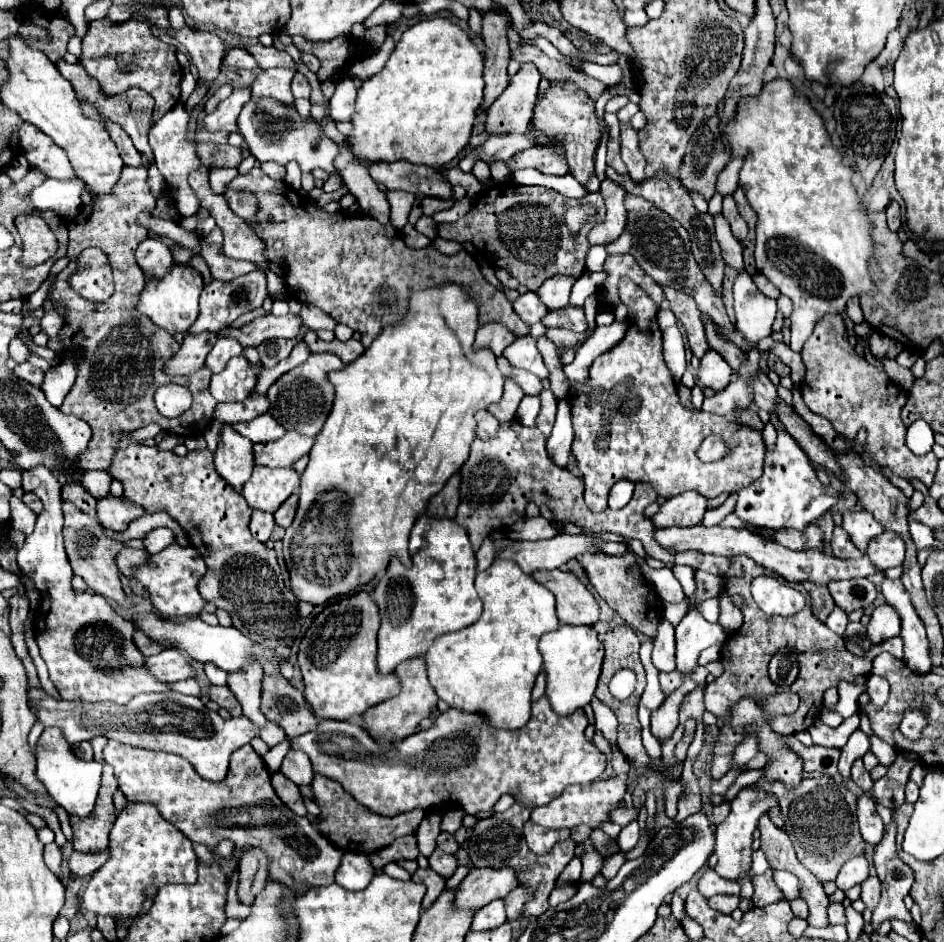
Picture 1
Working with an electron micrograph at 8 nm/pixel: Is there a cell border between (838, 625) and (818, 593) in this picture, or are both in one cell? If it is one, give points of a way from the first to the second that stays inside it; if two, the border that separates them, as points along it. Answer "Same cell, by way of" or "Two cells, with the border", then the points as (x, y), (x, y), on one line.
Two cells, with the border (825, 623), (827, 617), (830, 615), (830, 613), (832, 613), (835, 606)

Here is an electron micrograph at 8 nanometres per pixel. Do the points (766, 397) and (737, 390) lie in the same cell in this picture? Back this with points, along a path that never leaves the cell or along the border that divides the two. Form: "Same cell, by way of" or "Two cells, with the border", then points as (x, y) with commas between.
Two cells, with the border (754, 407), (752, 388), (749, 382), (751, 380), (751, 376), (755, 376), (755, 374), (758, 372), (758, 369), (761, 366)

